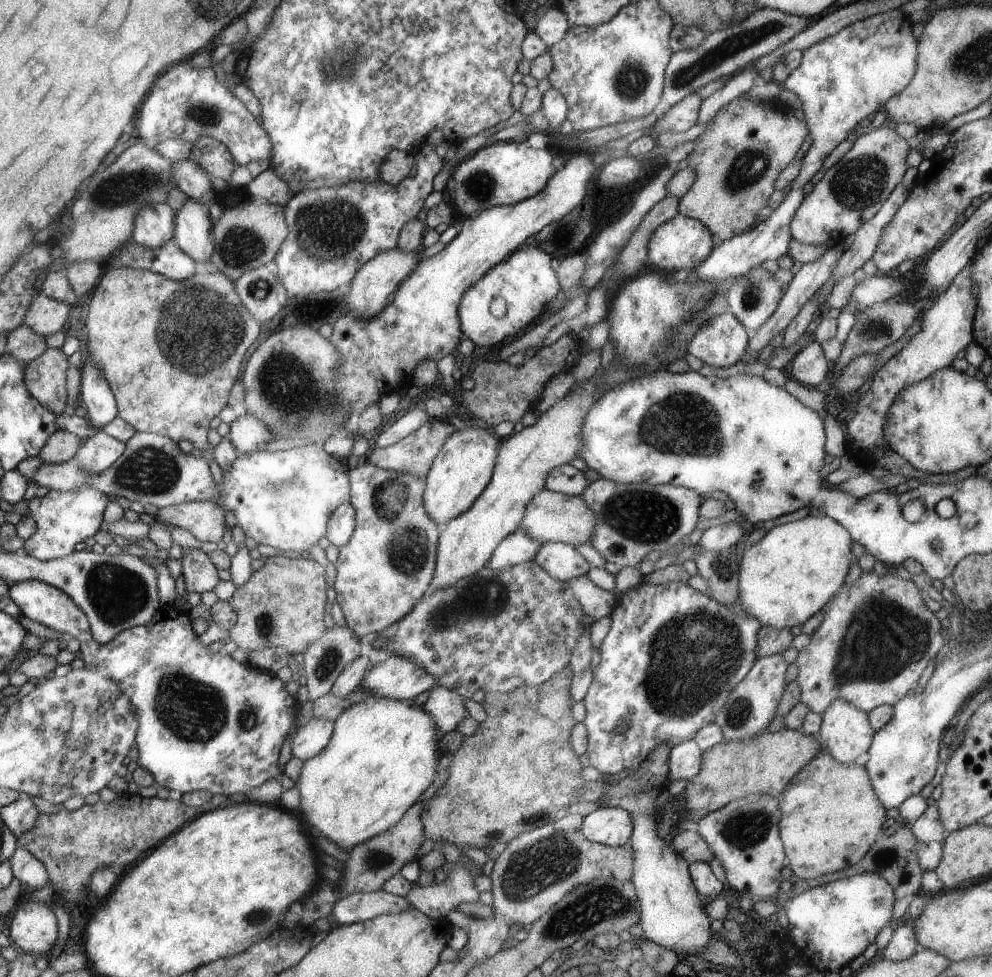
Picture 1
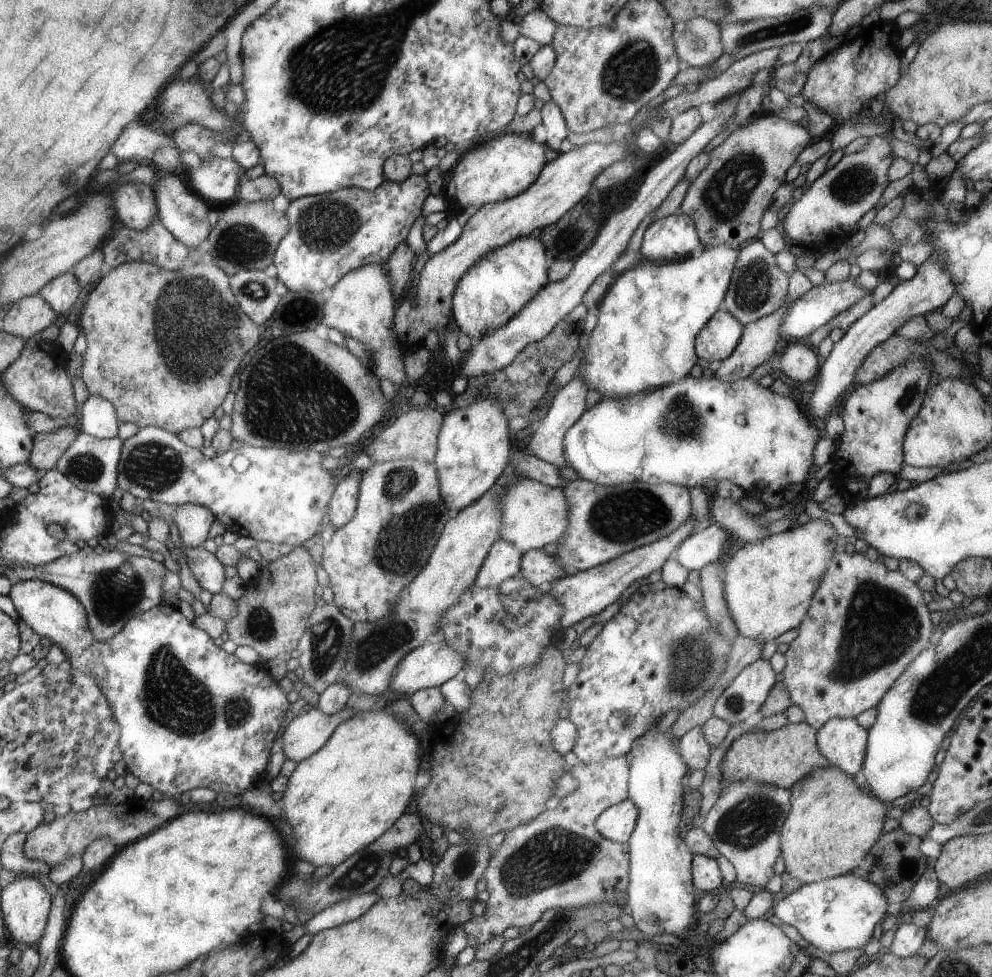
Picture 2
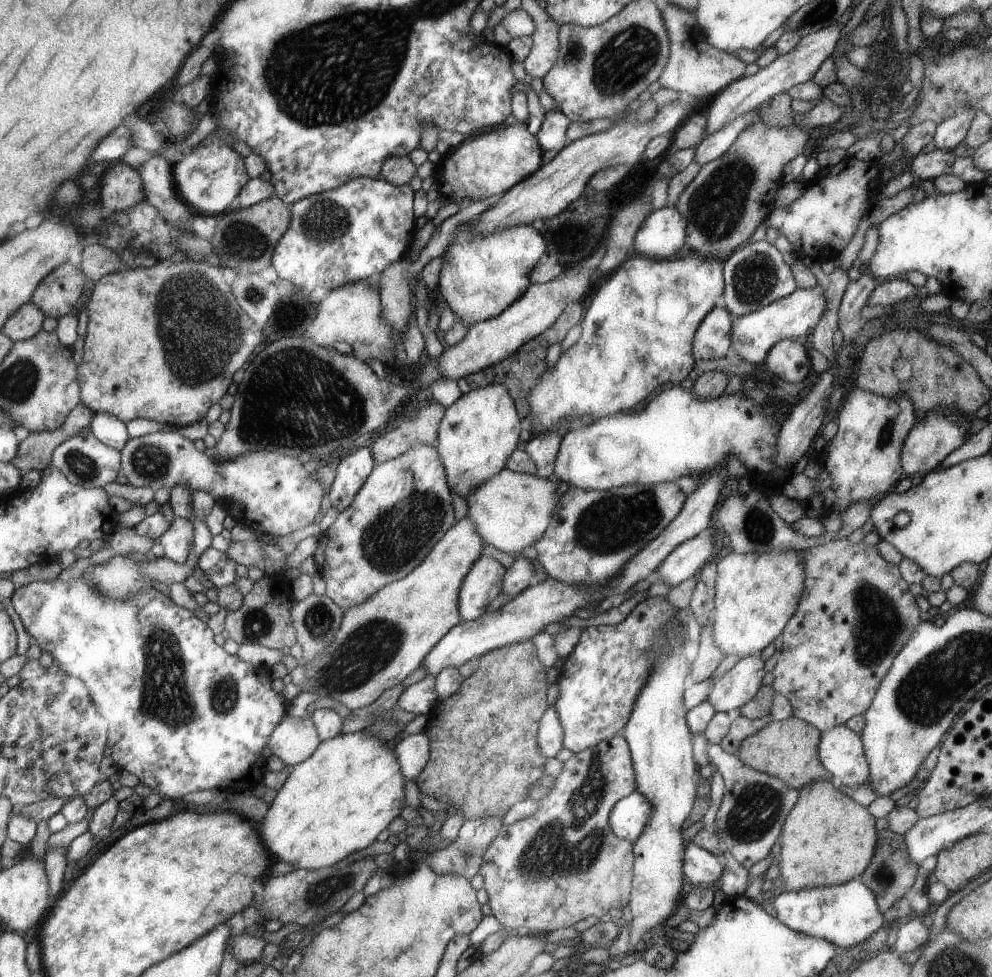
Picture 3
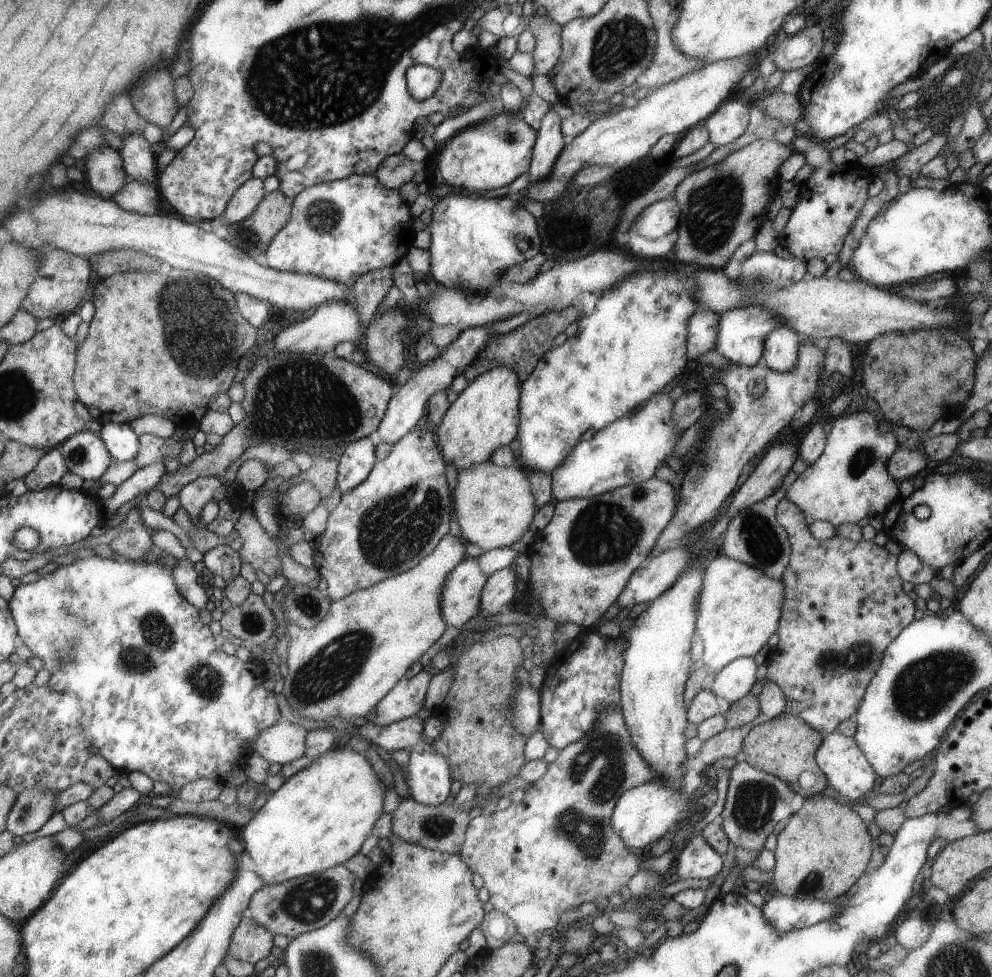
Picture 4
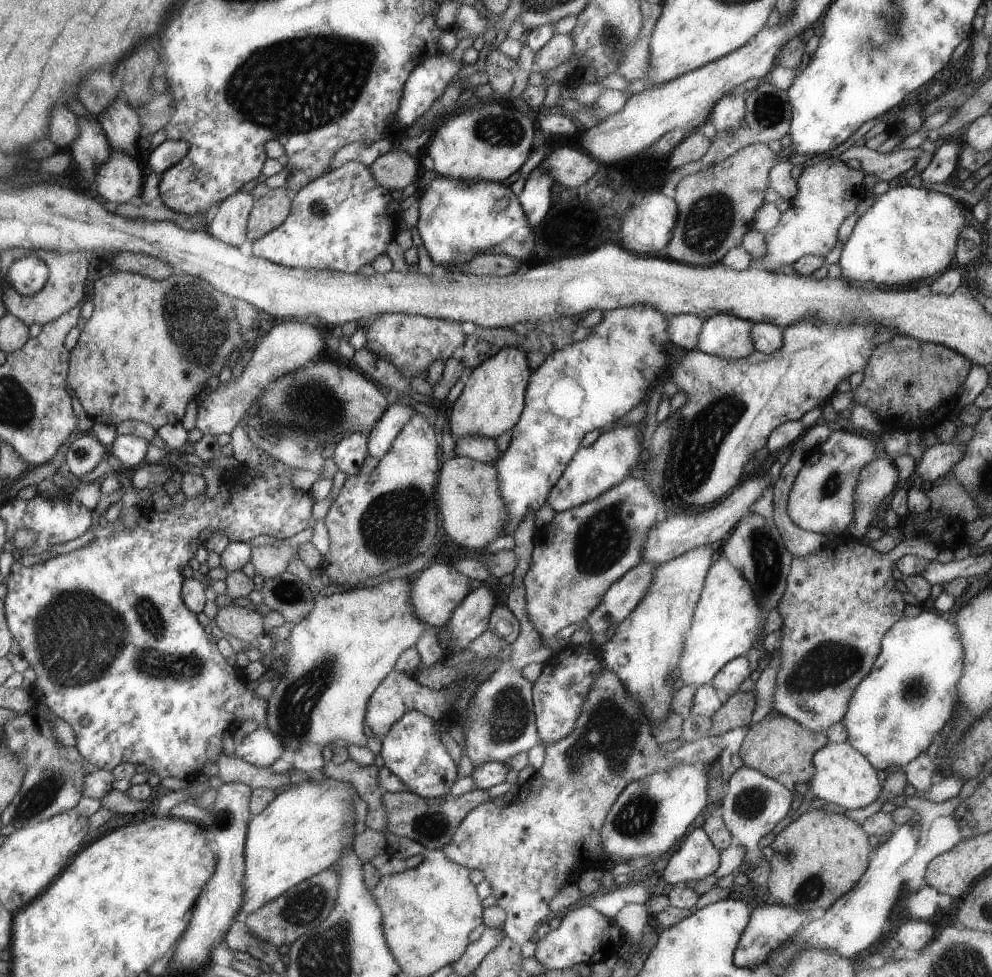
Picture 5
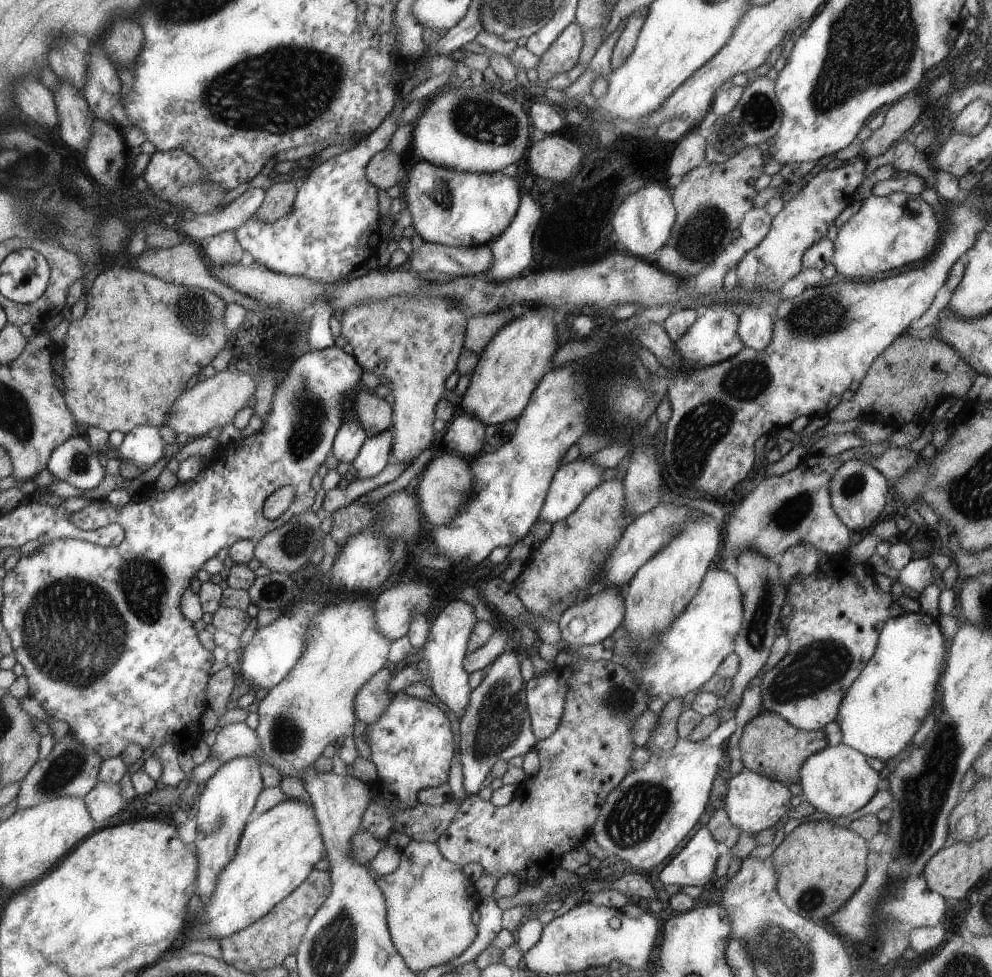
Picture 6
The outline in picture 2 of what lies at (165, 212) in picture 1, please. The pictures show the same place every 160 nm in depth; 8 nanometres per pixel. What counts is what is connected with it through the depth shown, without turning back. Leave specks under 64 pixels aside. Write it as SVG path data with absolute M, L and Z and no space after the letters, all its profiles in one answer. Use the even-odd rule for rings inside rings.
M134 181L120 186L114 192L114 212L118 223L144 230L152 220L157 220L152 187Z

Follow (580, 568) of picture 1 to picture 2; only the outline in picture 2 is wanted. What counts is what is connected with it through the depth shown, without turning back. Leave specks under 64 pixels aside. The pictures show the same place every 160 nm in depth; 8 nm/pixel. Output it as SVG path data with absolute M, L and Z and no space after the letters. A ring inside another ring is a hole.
M534 549L522 554L520 575L534 586L534 588L548 591L550 584L566 575L562 564L556 560L554 553L548 554L542 549Z

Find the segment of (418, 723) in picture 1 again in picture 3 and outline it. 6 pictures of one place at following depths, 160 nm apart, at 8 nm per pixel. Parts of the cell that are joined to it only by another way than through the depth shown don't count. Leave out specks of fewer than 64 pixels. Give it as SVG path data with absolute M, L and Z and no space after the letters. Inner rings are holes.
M345 729L334 738L323 740L305 761L289 768L288 778L259 823L261 837L272 862L288 862L294 870L321 869L370 846L404 808L406 780L400 767L395 743L383 741L370 731L350 733Z

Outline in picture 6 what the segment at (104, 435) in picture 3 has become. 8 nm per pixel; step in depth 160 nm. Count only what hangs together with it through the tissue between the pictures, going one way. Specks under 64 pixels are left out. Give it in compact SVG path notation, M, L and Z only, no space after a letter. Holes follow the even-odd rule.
M147 425L128 432L118 446L118 454L123 460L134 462L139 468L155 465L164 456L166 442L158 428Z

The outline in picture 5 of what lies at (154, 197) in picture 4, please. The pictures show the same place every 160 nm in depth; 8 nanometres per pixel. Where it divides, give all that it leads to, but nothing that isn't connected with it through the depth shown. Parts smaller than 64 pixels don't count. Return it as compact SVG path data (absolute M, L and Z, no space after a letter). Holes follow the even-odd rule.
M111 148L108 162L98 169L96 175L96 192L102 196L101 201L114 205L133 202L143 193L146 175L138 165L136 159L130 158Z

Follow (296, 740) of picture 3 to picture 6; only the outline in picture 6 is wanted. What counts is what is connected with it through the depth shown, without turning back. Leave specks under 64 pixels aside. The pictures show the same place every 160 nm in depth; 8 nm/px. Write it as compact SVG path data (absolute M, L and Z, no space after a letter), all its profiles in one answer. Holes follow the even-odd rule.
M234 722L220 728L215 734L214 746L210 748L210 758L216 758L221 763L229 762L240 756L250 756L260 751L260 740L256 732L245 722Z

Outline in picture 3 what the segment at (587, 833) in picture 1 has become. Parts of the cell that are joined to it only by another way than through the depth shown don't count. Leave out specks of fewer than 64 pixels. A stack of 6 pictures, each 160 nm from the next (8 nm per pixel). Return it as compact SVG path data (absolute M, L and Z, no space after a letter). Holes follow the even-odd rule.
M634 791L613 807L609 824L616 836L634 842L640 838L653 816L648 797Z

